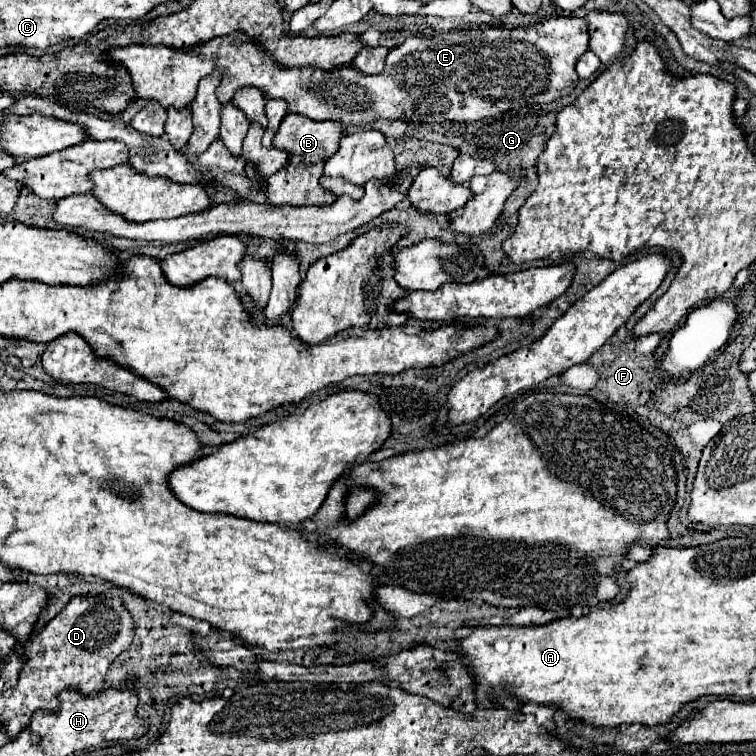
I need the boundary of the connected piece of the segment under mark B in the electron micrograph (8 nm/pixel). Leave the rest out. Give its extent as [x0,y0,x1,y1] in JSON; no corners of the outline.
[266,114,344,206]

